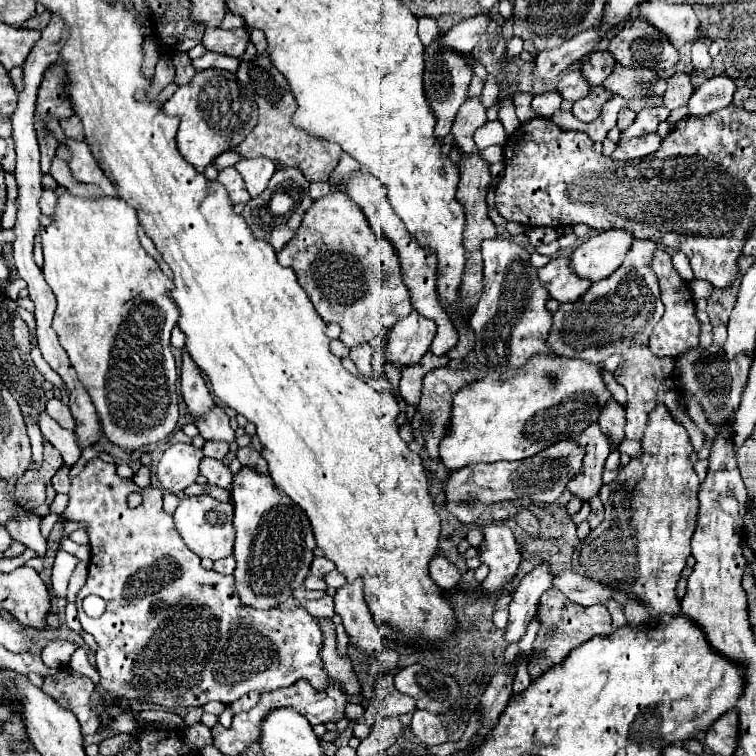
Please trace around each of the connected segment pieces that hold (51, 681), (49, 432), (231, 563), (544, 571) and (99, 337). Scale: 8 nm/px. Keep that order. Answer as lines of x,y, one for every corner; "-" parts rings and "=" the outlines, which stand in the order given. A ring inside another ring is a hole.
63,666
55,676
47,676
41,686
49,696
53,696
63,708
69,708
79,724
83,734
95,734
99,728
99,714
91,706
93,682
87,676
77,676
69,666
=
45,410
39,412
39,426
41,426
43,436
61,452
65,464
75,466
81,458
81,448
79,448
77,434
73,434
71,430
61,428
=
227,556
227,558
221,558
213,564
213,570
217,572
223,572
223,574
233,574
235,570
235,558
233,556
=
547,562
537,564
525,578
521,578
513,600
509,604
509,626
505,630
507,642
521,640
527,630
527,624
539,610
539,598
553,584
553,572
=
61,188
61,194
57,196
57,204
55,204
55,212
51,216
51,224
39,230
41,236
41,248
43,248
43,256
45,256
45,264
43,264
43,276
47,280
47,284
51,286
55,298
57,298
57,310
55,310
55,318
53,318
53,330
59,336
61,346
65,348
73,368
77,370
77,376
81,380
81,384
87,388
97,414
103,422
103,430
105,436
125,448
125,450
137,450
141,446
147,444
155,444
163,438
167,438
173,428
177,426
177,418
179,418
179,408
177,408
177,392
175,392
175,380
177,380
177,366
175,366
175,358
171,354
171,344
169,344
169,336
173,326
177,324
177,308
173,308
173,300
169,300
169,288
173,288
173,282
161,272
159,264
155,262
153,256
149,256
145,252
145,248
139,242
137,236
137,228
139,228
139,220
137,220
137,212
133,206
129,206
123,198
111,198
111,196
99,196
99,198
79,198
75,196
69,188

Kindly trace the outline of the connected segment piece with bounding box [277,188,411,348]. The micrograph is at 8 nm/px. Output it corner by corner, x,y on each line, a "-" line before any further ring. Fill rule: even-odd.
337,188
313,202
313,208
305,214
305,220
295,232
293,240
289,240
289,244
277,252
277,260
281,266
295,270
299,284
307,292
317,314
325,322
335,322
341,326
341,342
349,348
371,342
373,338
385,338
391,324
411,312
411,294
403,282
403,270
393,244
377,236
361,208

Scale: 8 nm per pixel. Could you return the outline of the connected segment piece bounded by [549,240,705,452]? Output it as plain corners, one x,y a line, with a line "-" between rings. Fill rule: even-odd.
635,240
633,248
629,250
629,256
625,258
625,262
621,264
621,268
617,268
615,274
611,274
605,280
595,282
587,294
577,300
577,302
569,302
569,304
561,304
559,310
555,312
555,324
553,324
553,334
549,336
549,346
565,358
573,358
573,342
577,342
577,358
583,356
583,360
589,358
603,358
603,356
611,356
611,354
619,354
621,356
620,364
613,376
617,378
619,384
623,384
627,390
627,424
625,424
625,438
629,440
643,440
643,430
649,422
649,414
655,410
657,402
663,402
667,406
667,410
671,412
671,416
687,428
691,444
695,448
695,452
699,452
699,448
705,444
705,434
703,430
689,418
687,410
679,404
679,386
675,380
675,359
671,357
658,358
649,352
649,336
653,332
653,326
661,320
663,316
663,302
659,298
659,286
657,286
657,278
653,276
653,270
649,268
649,258
655,252
657,244
653,240

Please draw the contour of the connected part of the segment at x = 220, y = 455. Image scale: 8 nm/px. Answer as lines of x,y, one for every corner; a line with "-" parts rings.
205,442
203,452
205,452
205,456
211,456
211,458
217,458
217,460
223,460
223,458
225,458
225,454
229,452
229,446
227,446
227,444
213,444
213,442

